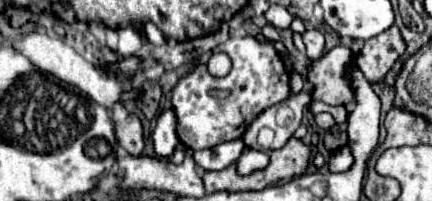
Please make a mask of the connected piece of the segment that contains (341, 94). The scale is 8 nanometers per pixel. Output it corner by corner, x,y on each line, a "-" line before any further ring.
341,45
333,47
319,61
315,61
309,73
309,81
315,85
313,99
321,99
329,105
349,105
353,97
349,79
353,65
353,51

